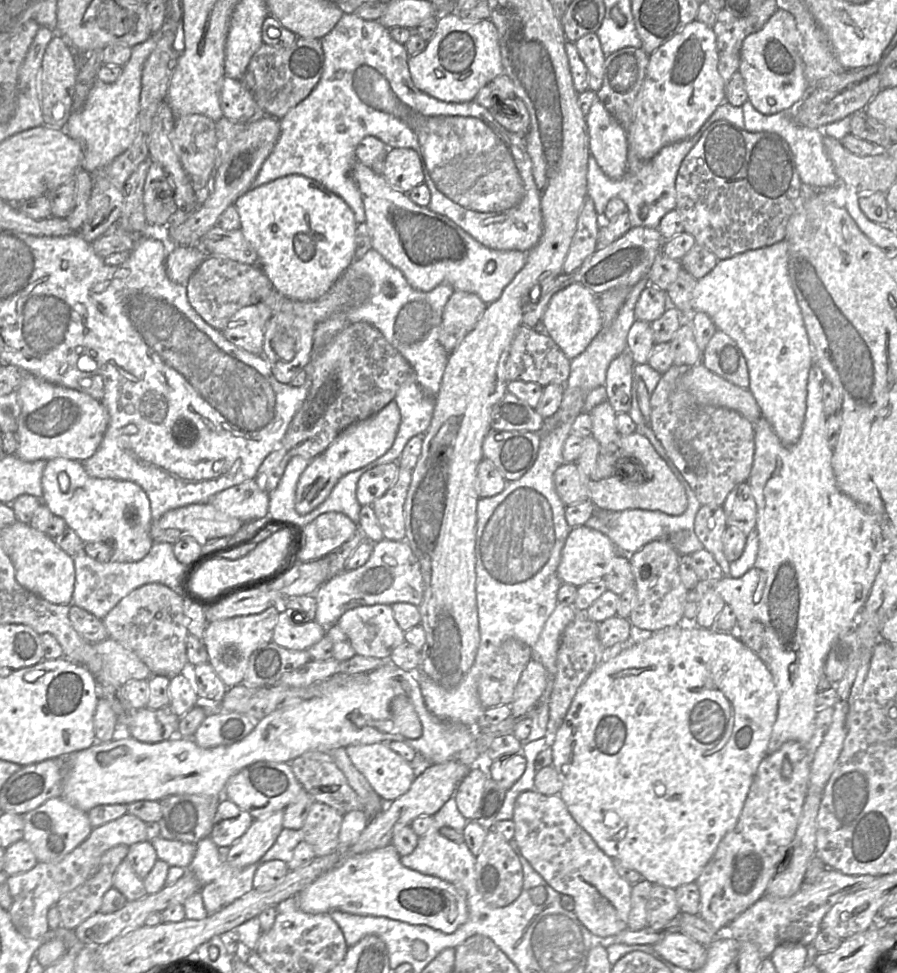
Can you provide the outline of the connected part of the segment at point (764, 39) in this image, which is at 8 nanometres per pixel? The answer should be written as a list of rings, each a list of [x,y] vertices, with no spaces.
[[[777,8],[758,32],[748,35],[740,52],[741,73],[748,101],[761,114],[774,115],[796,108],[807,93],[804,67],[799,54],[800,33],[795,19],[788,11]]]

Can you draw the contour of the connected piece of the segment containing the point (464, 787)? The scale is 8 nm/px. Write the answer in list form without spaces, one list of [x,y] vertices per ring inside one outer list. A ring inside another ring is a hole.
[[[477,765],[470,769],[456,788],[454,798],[457,808],[468,821],[475,820],[487,778],[484,766]]]

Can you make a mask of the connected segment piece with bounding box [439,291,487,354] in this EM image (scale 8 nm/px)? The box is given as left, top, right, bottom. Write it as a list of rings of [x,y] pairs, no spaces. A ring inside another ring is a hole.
[[[454,291],[447,301],[439,332],[439,342],[450,354],[473,330],[487,304],[476,294]]]

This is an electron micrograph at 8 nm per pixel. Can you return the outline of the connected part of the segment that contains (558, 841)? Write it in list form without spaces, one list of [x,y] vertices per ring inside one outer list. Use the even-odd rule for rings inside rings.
[[[522,792],[516,798],[512,821],[522,855],[555,891],[573,898],[573,912],[597,940],[628,928],[632,885],[619,876],[612,858],[575,822],[559,795]]]

